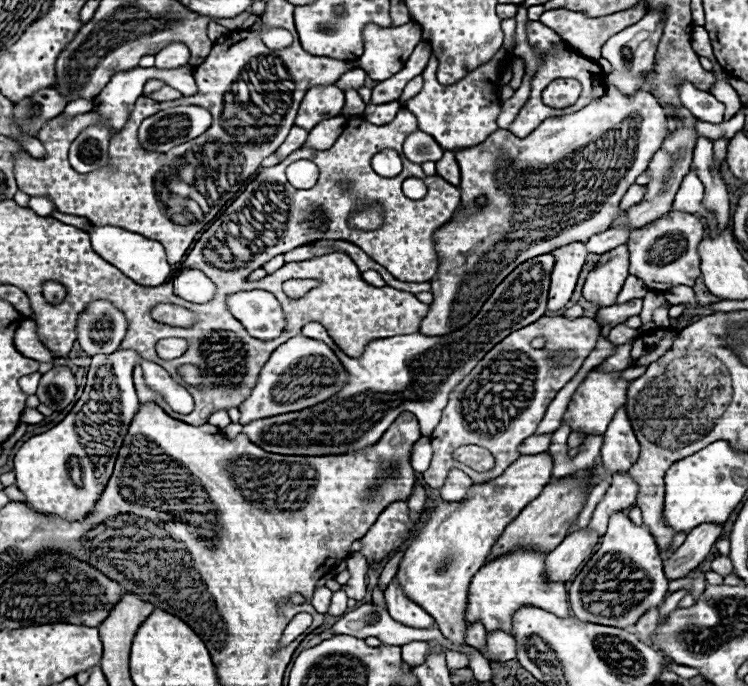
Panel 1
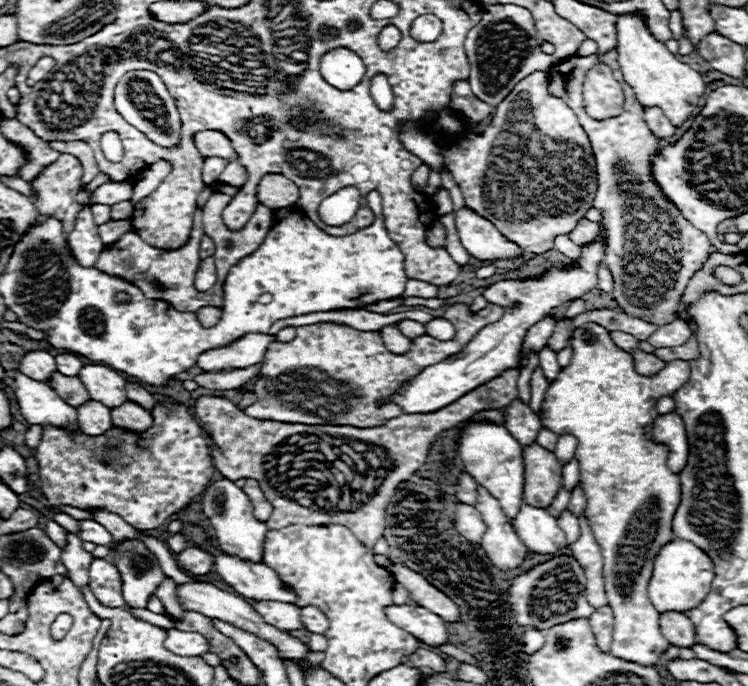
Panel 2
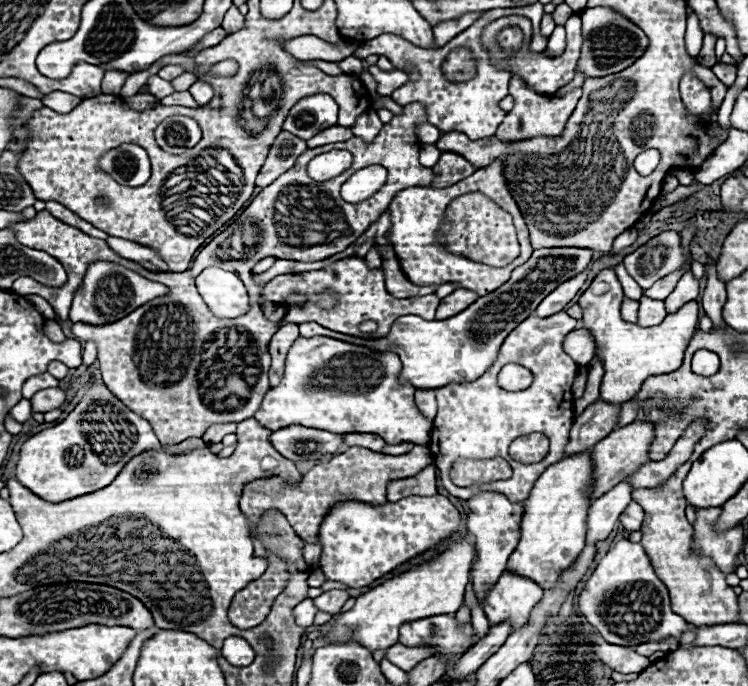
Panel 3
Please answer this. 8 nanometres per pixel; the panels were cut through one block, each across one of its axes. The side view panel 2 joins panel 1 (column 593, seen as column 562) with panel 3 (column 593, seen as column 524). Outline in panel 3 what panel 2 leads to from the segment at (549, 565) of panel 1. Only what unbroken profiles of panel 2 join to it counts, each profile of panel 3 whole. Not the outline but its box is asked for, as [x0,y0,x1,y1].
[586,482,632,544]

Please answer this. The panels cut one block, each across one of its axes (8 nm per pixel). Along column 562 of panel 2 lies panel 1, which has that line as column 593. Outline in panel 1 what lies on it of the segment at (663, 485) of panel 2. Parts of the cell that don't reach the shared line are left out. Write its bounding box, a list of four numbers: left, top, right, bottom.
[562,368,630,434]

